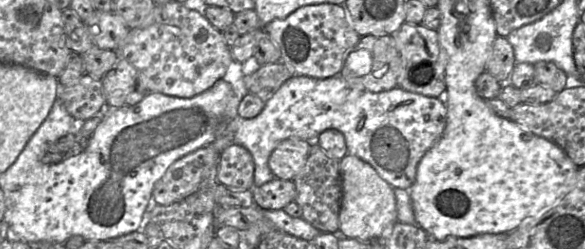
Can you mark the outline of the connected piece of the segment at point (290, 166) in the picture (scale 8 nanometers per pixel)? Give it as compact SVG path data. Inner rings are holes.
M288 138L280 142L268 161L275 178L293 180L305 166L311 144L298 138Z

